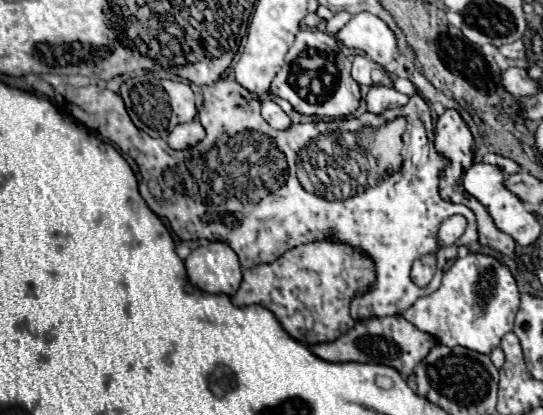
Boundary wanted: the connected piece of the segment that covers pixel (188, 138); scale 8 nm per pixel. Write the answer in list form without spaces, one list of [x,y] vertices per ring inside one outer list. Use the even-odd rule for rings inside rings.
[[[192,120],[192,122],[186,122],[186,124],[178,124],[170,132],[168,144],[174,150],[186,150],[186,148],[192,148],[194,144],[198,144],[202,138],[204,138],[202,124],[198,120]]]

